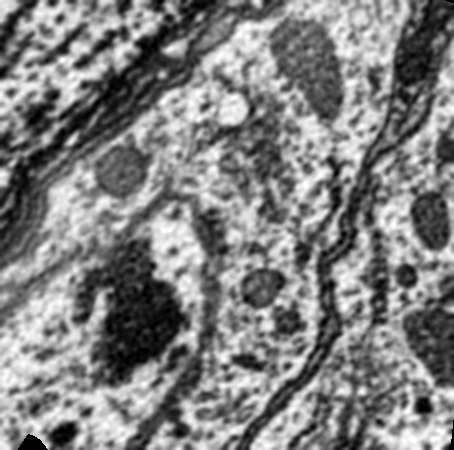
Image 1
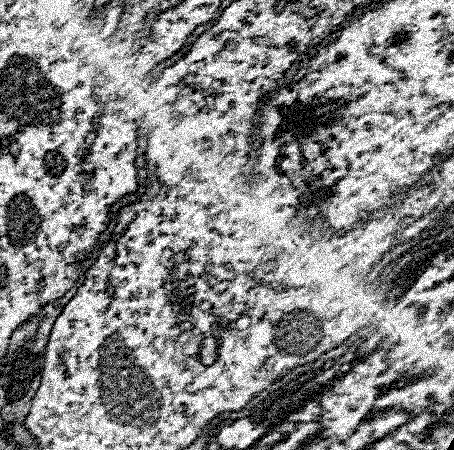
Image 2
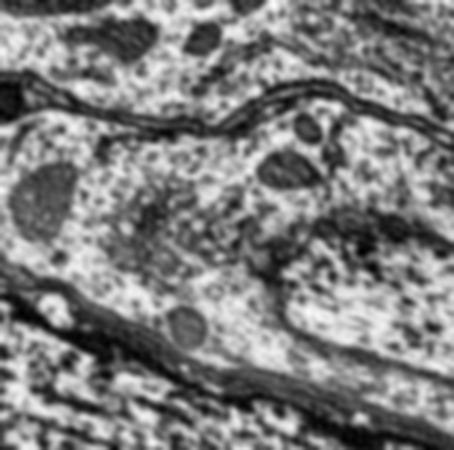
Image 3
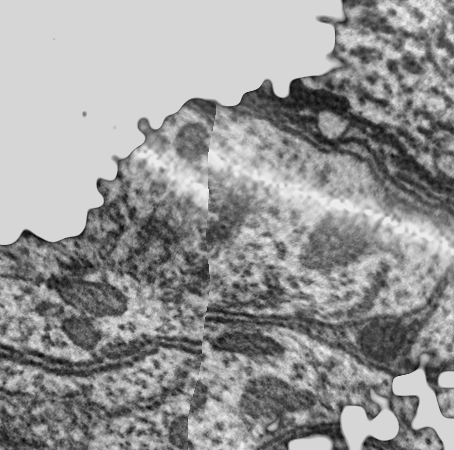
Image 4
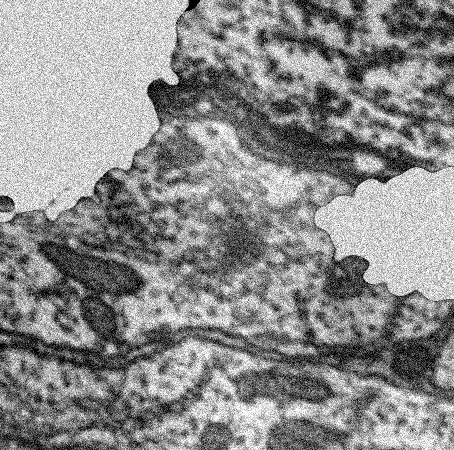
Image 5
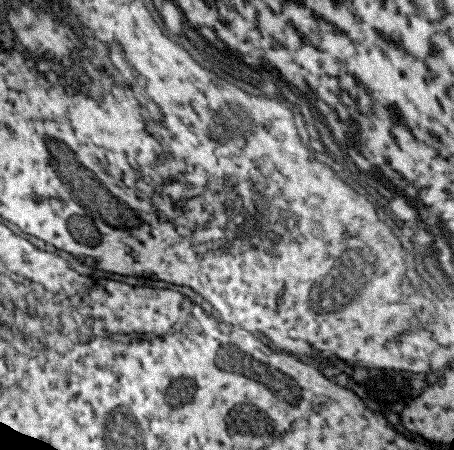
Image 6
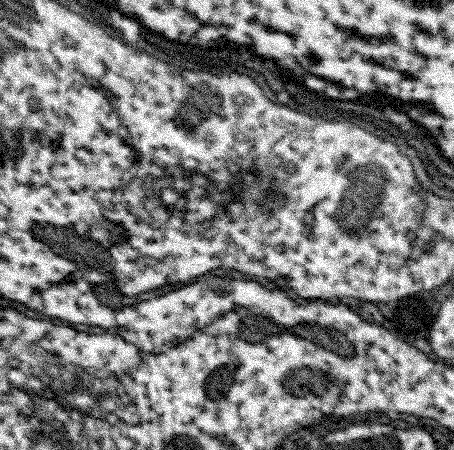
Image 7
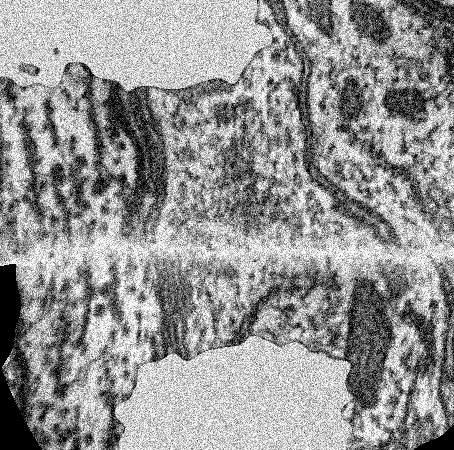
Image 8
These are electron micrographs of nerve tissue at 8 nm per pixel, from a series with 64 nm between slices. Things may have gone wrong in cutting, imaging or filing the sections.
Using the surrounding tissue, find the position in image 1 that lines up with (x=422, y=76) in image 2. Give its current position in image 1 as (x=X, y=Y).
(x=13, y=432)

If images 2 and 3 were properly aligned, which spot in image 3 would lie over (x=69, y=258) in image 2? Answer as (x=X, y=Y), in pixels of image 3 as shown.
(x=119, y=96)

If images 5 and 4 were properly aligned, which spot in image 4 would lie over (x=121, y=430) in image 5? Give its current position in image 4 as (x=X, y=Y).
(x=88, y=420)

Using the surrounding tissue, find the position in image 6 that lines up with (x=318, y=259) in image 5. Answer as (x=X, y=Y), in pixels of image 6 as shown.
(x=315, y=273)

